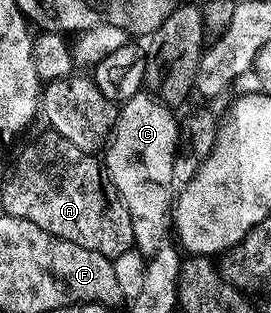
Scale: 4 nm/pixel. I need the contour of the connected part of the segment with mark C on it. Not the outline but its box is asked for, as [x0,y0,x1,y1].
[102,92,178,255]

